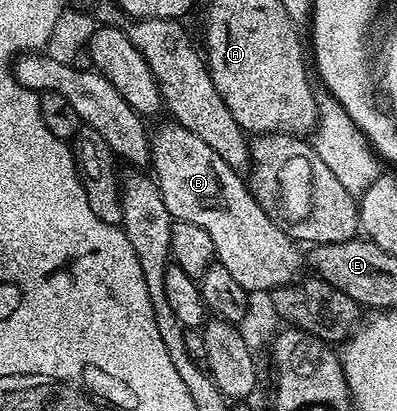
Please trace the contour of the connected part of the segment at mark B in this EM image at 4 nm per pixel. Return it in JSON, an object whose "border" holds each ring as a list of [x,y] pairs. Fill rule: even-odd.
{"border":[[[166,121],[159,128],[154,128],[151,135],[151,161],[150,166],[155,167],[153,178],[161,189],[161,197],[165,201],[165,209],[169,209],[172,220],[184,219],[193,225],[198,225],[209,233],[213,240],[213,249],[218,263],[225,265],[229,273],[249,293],[264,291],[270,293],[281,286],[291,284],[300,278],[299,270],[305,267],[305,255],[300,244],[290,239],[282,229],[257,205],[257,201],[251,195],[251,189],[247,186],[244,176],[235,171],[201,137],[189,133],[180,123]]]}

